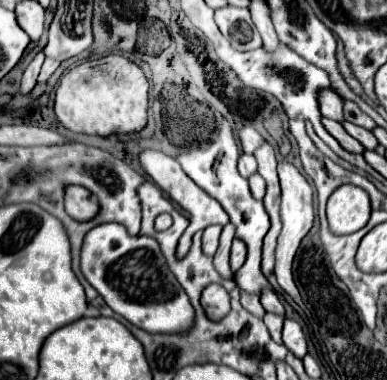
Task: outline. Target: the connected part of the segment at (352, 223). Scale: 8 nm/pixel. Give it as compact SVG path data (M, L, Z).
M340 185L328 199L330 231L348 235L362 229L370 219L370 197L356 185Z

